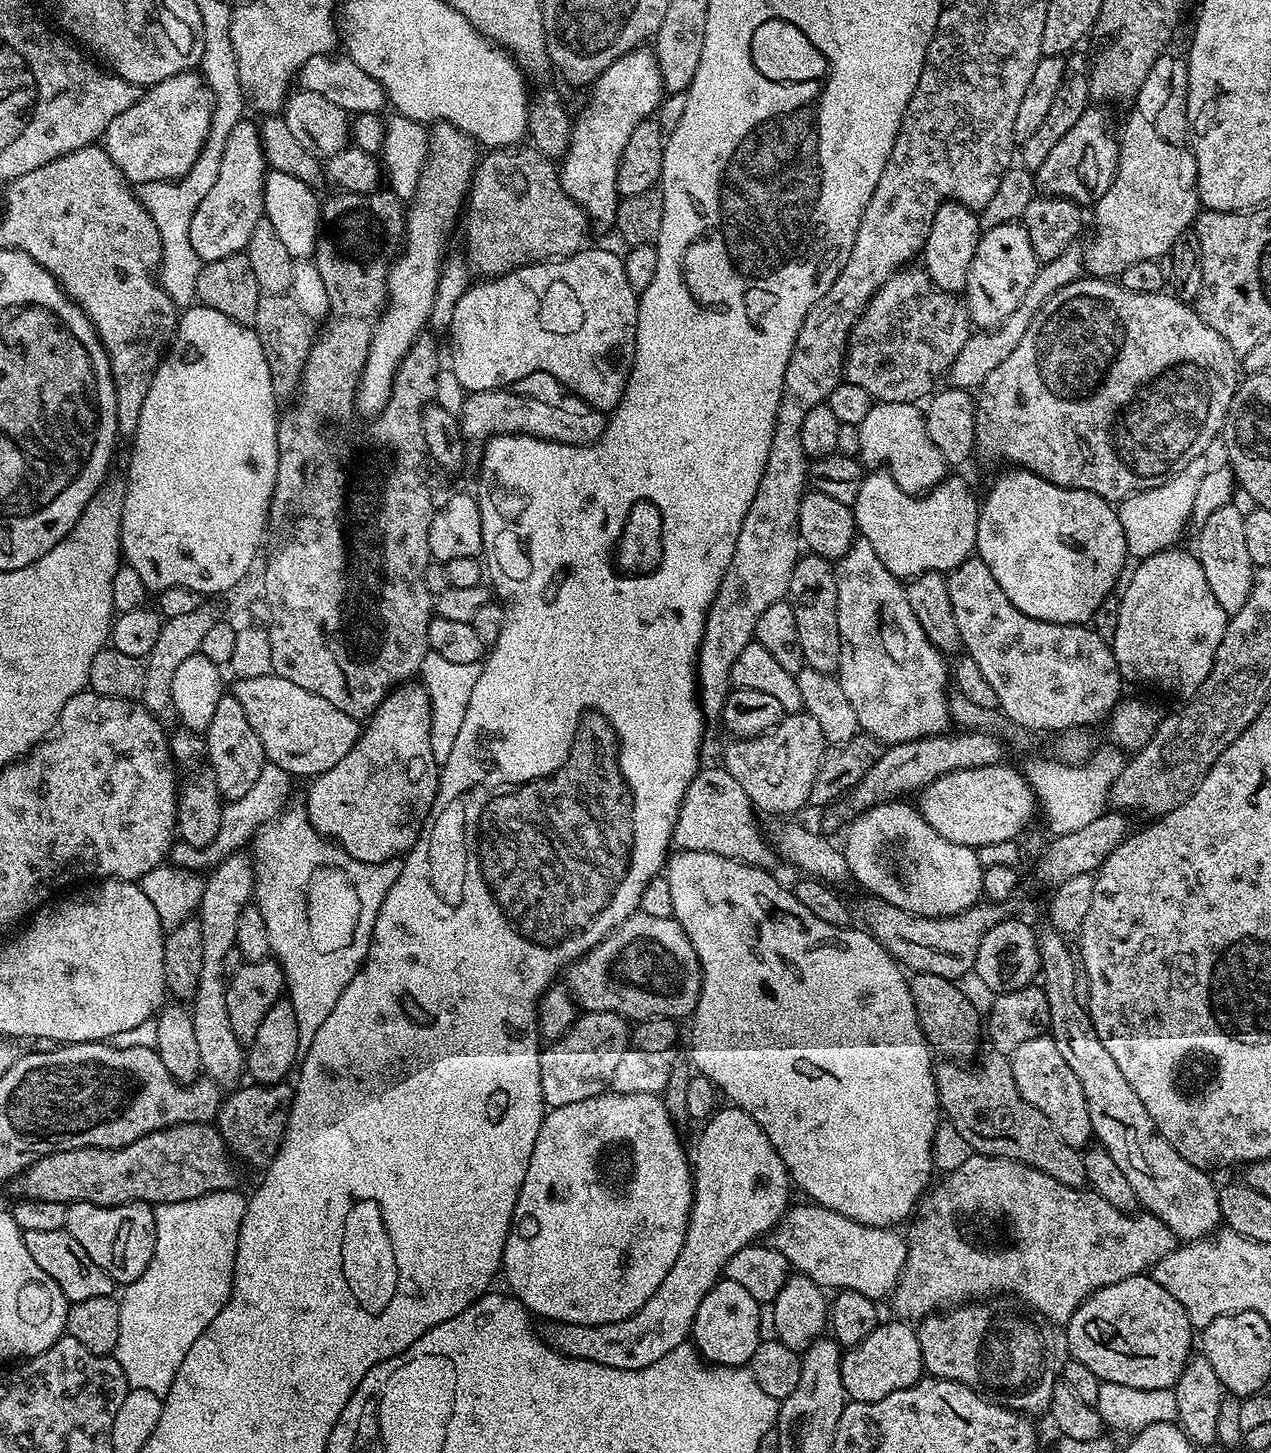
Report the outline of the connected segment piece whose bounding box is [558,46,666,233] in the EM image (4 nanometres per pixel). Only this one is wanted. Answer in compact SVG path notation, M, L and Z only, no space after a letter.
M641 46L632 52L627 52L618 62L614 62L594 82L596 88L592 92L592 101L580 112L580 117L572 120L572 141L569 142L566 154L558 164L560 185L568 197L588 215L588 223L593 229L600 232L613 231L616 222L616 206L618 193L616 191L616 179L618 178L618 166L622 158L622 150L626 150L626 141L630 138L634 126L638 122L649 119L659 109L661 100L666 93L664 83L660 77L660 71L656 65L656 54L651 47Z

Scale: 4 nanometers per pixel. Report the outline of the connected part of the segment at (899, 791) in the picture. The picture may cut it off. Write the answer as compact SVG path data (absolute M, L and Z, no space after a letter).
M967 730L954 732L885 747L878 762L874 762L874 766L870 766L866 775L853 786L851 792L847 793L843 801L845 810L859 814L874 804L905 797L902 795L906 792L919 793L929 784L933 784L939 776L951 776L958 770L998 764L1005 759L1005 745L997 737L985 732Z

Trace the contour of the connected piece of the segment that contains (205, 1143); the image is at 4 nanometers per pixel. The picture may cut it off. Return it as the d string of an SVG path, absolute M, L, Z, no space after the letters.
M179 1124L173 1128L163 1128L157 1132L130 1142L125 1148L75 1148L69 1152L55 1152L35 1160L20 1173L14 1181L16 1196L26 1200L58 1202L65 1206L74 1202L94 1202L98 1206L129 1204L140 1200L143 1204L169 1204L197 1200L211 1192L227 1192L235 1189L236 1168L234 1157L229 1152L219 1128L207 1124Z

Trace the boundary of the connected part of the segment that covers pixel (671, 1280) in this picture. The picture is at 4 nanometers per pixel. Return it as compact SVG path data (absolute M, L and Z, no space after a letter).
M724 1106L708 1118L703 1128L696 1146L696 1156L694 1152L692 1158L694 1187L692 1213L688 1216L686 1238L678 1259L674 1262L674 1266L670 1266L670 1274L662 1278L662 1286L658 1286L658 1290L650 1294L647 1302L622 1322L549 1323L548 1329L542 1332L549 1348L555 1348L557 1352L572 1356L575 1360L598 1362L602 1366L610 1366L618 1370L642 1370L646 1366L654 1366L658 1358L666 1358L670 1350L674 1350L691 1337L694 1314L698 1314L698 1306L702 1306L702 1298L706 1298L706 1294L724 1276L726 1262L730 1262L730 1258L734 1258L734 1254L738 1254L738 1250L742 1250L747 1244L767 1237L788 1211L790 1207L788 1171L777 1151L774 1150L774 1146L770 1145L766 1134L762 1133L758 1122L740 1108Z

